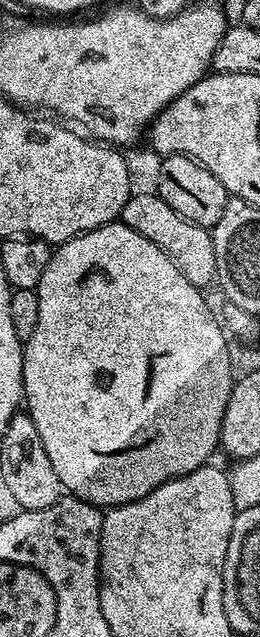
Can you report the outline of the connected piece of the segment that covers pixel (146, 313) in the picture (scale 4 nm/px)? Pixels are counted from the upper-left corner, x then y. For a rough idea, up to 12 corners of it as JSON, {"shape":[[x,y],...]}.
{"shape":[[121,222],[51,251],[24,411],[109,510],[211,463],[203,289]]}

